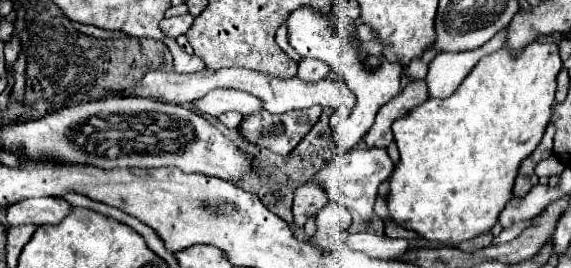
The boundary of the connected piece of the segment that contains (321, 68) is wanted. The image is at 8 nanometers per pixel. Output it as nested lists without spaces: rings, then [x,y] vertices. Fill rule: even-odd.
[[[303,58],[299,62],[299,74],[297,74],[303,82],[319,82],[323,78],[329,76],[329,66],[325,62],[319,62],[319,60],[309,60],[309,58]]]

